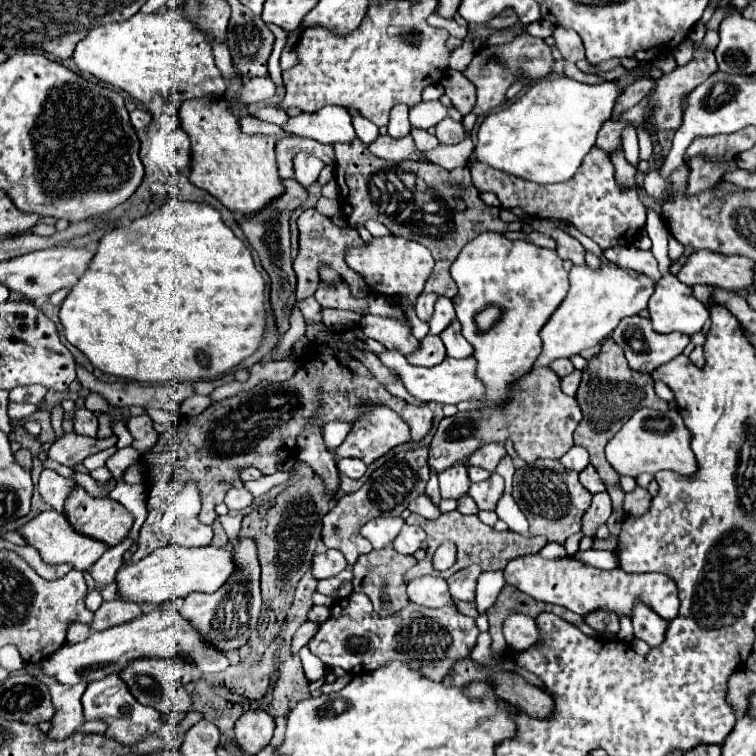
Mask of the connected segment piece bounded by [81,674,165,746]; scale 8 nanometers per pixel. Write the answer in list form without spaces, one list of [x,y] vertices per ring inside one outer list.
[[[111,674],[107,678],[95,680],[87,686],[83,698],[83,716],[85,720],[101,720],[107,724],[105,736],[119,742],[119,744],[137,744],[146,736],[151,736],[155,732],[159,732],[165,726],[165,718],[163,714],[159,714],[159,710],[151,708],[151,706],[143,706],[139,704],[131,692],[127,690],[125,682],[121,678],[117,678],[117,674]]]

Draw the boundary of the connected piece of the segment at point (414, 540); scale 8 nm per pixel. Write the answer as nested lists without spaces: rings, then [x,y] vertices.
[[[405,524],[399,536],[393,540],[393,548],[399,554],[413,554],[415,550],[421,548],[421,542],[425,540],[425,532],[419,526],[409,526]]]

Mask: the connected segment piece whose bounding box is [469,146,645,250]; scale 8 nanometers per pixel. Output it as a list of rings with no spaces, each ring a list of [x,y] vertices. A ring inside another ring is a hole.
[[[593,146],[589,154],[583,158],[583,164],[579,166],[577,174],[561,184],[531,184],[527,180],[513,178],[509,174],[503,174],[499,170],[493,170],[485,164],[471,164],[471,178],[473,186],[479,192],[493,192],[503,208],[519,206],[529,216],[539,218],[559,218],[563,222],[571,222],[577,226],[579,232],[589,236],[593,242],[597,242],[603,250],[623,244],[631,246],[639,232],[645,228],[645,206],[637,196],[637,188],[623,188],[615,180],[615,168],[609,160],[609,154],[603,154],[599,146]]]

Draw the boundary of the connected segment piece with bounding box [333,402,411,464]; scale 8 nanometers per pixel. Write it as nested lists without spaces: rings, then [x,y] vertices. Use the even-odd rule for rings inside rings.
[[[365,402],[365,404],[359,404],[357,410],[359,410],[359,418],[355,422],[351,422],[351,430],[349,430],[347,438],[343,440],[343,444],[333,450],[335,460],[345,458],[345,456],[353,456],[353,458],[361,458],[365,464],[371,464],[373,460],[377,460],[379,456],[389,452],[393,446],[411,440],[409,426],[389,406]]]

